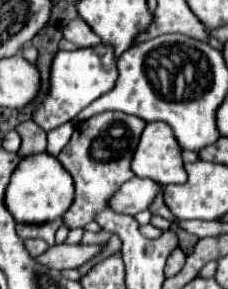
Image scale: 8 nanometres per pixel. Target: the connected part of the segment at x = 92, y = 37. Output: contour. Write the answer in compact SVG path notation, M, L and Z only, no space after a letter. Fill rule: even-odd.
M74 18L66 24L64 28L64 38L74 42L78 48L88 48L88 46L98 46L102 40L90 30L90 26L86 26L86 22L82 22L82 18Z

